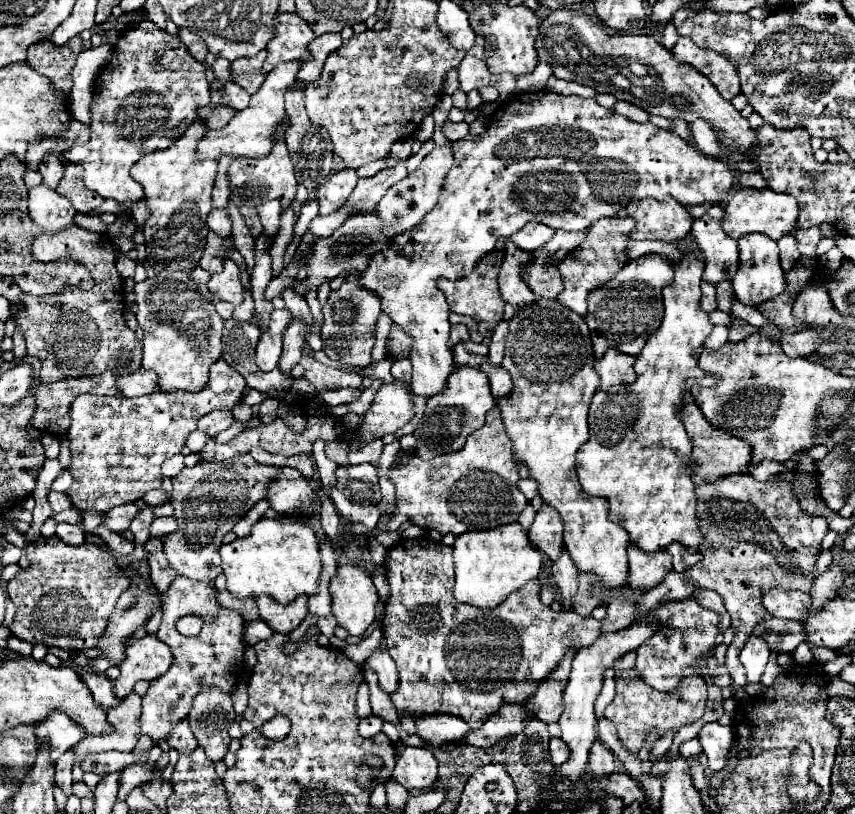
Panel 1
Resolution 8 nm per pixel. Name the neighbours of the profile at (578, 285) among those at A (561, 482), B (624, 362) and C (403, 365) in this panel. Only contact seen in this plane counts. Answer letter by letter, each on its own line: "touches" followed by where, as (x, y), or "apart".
A: touches (568, 308)
B: apart
C: apart

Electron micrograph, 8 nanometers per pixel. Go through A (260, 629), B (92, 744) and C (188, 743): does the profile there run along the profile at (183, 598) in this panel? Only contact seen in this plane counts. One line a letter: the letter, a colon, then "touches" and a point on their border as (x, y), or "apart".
A: touches (244, 633)
B: touches (140, 717)
C: touches (175, 725)

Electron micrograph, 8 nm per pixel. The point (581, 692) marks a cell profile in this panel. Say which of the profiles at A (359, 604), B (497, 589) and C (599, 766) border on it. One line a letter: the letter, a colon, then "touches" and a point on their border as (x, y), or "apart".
A: apart
B: apart
C: touches (588, 757)

